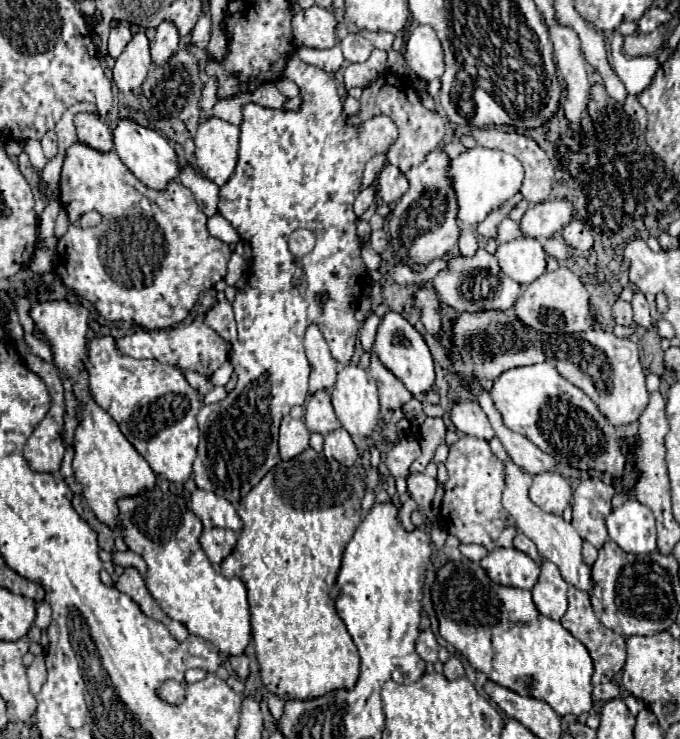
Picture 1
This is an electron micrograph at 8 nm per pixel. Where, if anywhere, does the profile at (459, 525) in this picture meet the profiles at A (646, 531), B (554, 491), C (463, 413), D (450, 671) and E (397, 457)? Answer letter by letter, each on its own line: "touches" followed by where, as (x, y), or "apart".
A: apart
B: apart
C: touches (474, 436)
D: apart
E: apart

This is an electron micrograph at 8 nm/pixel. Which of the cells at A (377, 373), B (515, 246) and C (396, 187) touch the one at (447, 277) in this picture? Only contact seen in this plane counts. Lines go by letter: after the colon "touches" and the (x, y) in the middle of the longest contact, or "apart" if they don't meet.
A: apart
B: touches (505, 273)
C: apart

